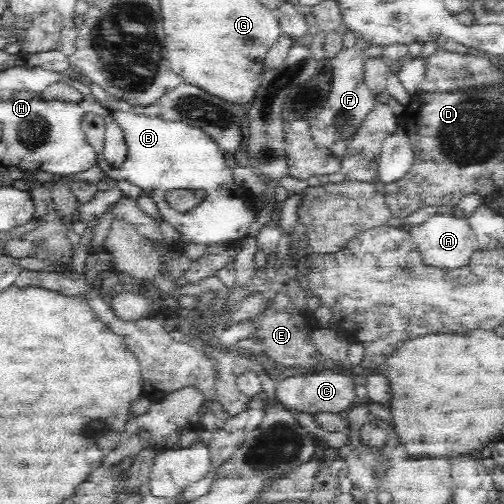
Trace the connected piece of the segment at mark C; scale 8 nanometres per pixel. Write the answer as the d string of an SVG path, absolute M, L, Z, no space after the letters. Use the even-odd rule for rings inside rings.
M326 368L313 374L293 375L280 380L276 384L276 397L286 409L296 409L308 412L312 416L317 412L329 412L346 414L355 405L355 386L358 380L354 380L348 374L338 373L335 369Z

